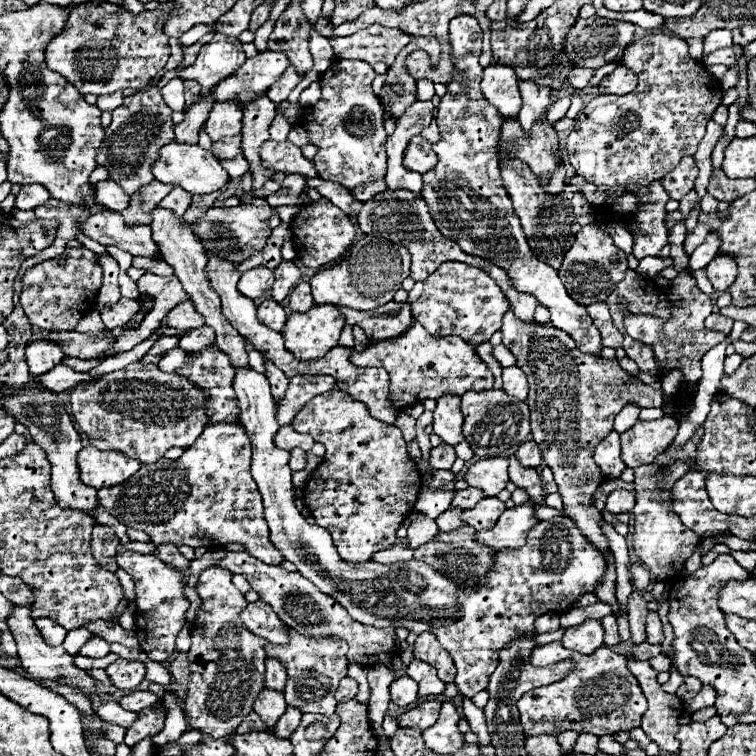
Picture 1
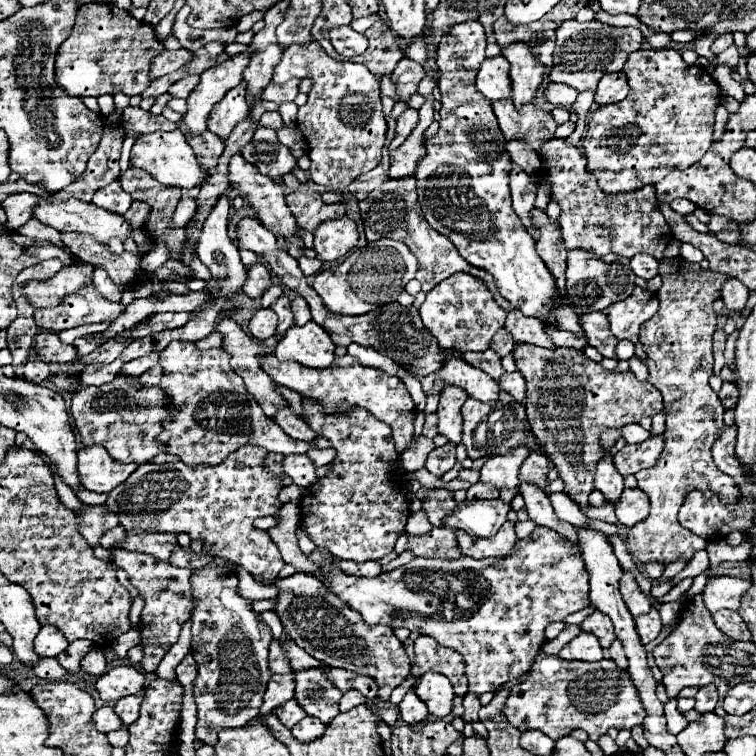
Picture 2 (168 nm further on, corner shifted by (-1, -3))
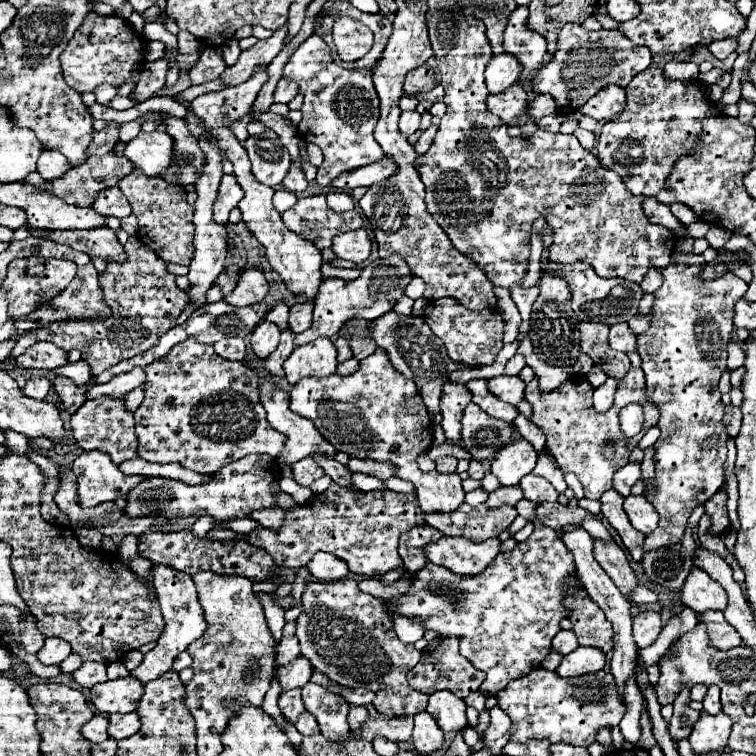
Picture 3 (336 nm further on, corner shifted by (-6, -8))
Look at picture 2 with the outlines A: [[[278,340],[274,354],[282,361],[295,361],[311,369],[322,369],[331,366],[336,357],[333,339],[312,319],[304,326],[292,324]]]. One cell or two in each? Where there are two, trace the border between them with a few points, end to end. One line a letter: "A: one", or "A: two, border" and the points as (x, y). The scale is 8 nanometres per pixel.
A: one

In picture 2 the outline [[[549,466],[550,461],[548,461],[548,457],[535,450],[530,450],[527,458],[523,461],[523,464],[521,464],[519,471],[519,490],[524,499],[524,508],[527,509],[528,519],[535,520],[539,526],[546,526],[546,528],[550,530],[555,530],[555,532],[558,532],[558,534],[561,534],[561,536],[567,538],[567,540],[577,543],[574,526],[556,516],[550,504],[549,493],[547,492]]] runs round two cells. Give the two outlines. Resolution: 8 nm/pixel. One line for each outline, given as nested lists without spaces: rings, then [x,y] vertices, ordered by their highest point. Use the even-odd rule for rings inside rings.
[[[530,450],[527,458],[521,464],[519,481],[535,483],[539,488],[547,490],[549,466],[550,461],[548,461],[548,457],[545,454]]]
[[[520,482],[519,490],[524,499],[524,508],[527,509],[528,519],[535,520],[539,526],[555,530],[567,540],[577,543],[574,526],[556,516],[547,490],[539,488],[531,482]]]

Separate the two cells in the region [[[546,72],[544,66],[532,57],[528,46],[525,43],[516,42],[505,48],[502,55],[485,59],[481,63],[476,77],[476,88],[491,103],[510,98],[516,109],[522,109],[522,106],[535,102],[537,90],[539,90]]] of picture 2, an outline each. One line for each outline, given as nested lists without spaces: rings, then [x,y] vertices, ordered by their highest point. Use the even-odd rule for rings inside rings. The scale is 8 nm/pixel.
[[[522,42],[511,44],[502,51],[502,55],[510,64],[510,77],[513,87],[510,100],[512,100],[513,105],[516,109],[522,109],[522,106],[533,104],[547,70],[532,57],[528,46]]]
[[[503,55],[485,59],[479,67],[476,88],[491,103],[510,98],[513,87],[509,61]]]

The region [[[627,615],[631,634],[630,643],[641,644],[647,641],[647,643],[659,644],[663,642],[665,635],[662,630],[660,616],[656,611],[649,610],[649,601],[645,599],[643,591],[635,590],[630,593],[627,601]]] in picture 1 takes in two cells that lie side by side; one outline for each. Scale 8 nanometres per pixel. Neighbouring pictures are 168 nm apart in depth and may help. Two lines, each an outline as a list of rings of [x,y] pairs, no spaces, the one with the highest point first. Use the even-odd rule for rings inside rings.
[[[632,591],[628,596],[627,615],[631,634],[630,643],[641,644],[646,641],[646,617],[649,613],[649,601],[643,591]]]
[[[649,610],[646,617],[645,633],[647,643],[659,644],[662,643],[665,638],[660,616],[658,616],[658,613],[654,610]]]

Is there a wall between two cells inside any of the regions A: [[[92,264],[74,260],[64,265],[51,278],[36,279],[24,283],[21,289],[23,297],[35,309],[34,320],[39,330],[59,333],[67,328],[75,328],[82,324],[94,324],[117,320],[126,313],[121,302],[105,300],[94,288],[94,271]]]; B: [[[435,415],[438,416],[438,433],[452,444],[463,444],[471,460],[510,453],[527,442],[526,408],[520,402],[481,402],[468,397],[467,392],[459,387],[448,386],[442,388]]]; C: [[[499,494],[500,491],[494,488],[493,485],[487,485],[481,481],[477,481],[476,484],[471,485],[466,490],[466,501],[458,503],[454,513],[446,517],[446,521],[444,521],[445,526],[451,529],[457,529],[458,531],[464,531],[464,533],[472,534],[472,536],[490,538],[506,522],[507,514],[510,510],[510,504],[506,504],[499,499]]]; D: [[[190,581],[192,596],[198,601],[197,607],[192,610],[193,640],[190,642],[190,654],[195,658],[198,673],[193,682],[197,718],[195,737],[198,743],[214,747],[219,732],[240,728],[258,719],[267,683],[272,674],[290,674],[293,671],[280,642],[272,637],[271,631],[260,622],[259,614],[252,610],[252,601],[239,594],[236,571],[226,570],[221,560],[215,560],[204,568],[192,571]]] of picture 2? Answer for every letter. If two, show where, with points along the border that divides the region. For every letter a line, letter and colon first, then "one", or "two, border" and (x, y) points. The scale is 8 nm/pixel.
A: two, border (93, 285), (80, 288), (76, 292), (68, 294), (54, 308), (35, 310)
B: two, border (468, 397), (460, 408), (462, 443)
C: two, border (498, 499), (482, 499), (466, 501)
D: two, border (274, 639), (270, 642), (267, 653), (268, 669), (272, 673)

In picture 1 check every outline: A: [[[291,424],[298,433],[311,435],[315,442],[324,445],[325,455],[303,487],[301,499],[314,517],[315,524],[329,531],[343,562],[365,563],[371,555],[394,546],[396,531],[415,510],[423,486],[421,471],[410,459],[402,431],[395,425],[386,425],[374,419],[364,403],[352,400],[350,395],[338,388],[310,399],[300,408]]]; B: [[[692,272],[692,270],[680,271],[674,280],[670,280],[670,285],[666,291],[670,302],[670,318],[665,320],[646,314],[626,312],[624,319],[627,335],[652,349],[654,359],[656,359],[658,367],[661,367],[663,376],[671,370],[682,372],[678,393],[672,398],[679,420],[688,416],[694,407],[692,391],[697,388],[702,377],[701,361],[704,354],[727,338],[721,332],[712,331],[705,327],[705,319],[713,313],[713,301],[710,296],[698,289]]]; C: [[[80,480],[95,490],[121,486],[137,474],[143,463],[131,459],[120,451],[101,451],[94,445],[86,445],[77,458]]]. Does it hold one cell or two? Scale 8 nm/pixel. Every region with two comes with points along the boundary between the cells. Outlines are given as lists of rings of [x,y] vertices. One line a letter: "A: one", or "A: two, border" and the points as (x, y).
A: one
B: one
C: one

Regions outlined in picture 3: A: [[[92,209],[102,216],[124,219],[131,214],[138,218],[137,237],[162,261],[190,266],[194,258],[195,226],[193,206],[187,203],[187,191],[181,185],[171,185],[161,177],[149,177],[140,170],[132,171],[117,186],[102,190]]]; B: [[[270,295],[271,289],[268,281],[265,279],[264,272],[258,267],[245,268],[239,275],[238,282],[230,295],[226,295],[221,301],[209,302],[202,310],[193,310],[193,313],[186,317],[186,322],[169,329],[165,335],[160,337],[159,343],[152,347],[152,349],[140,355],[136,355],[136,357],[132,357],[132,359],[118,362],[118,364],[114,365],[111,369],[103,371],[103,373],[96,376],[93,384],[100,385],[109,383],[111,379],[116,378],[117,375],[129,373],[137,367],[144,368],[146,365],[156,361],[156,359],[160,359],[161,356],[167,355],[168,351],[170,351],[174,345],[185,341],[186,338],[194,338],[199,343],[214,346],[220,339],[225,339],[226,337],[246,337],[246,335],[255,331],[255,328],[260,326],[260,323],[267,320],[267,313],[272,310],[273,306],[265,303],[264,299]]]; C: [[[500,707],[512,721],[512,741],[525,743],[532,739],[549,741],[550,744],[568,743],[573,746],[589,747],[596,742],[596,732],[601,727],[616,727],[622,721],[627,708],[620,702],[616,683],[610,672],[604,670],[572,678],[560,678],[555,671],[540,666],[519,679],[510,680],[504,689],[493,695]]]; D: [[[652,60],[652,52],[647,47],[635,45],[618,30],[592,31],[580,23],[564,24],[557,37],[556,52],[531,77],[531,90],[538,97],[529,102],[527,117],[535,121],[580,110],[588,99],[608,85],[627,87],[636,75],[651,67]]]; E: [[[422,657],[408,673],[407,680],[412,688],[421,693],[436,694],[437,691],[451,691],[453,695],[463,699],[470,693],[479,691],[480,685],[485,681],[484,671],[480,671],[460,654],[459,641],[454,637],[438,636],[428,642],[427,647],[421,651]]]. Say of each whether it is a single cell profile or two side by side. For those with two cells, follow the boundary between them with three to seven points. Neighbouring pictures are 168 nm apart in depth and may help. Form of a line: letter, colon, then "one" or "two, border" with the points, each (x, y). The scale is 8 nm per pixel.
A: two, border (117, 186), (129, 202), (132, 213)
B: two, border (222, 300), (234, 306), (246, 306), (261, 300), (263, 301)
C: one
D: two, border (538, 95), (547, 94), (550, 96), (556, 105), (557, 113)
E: one

